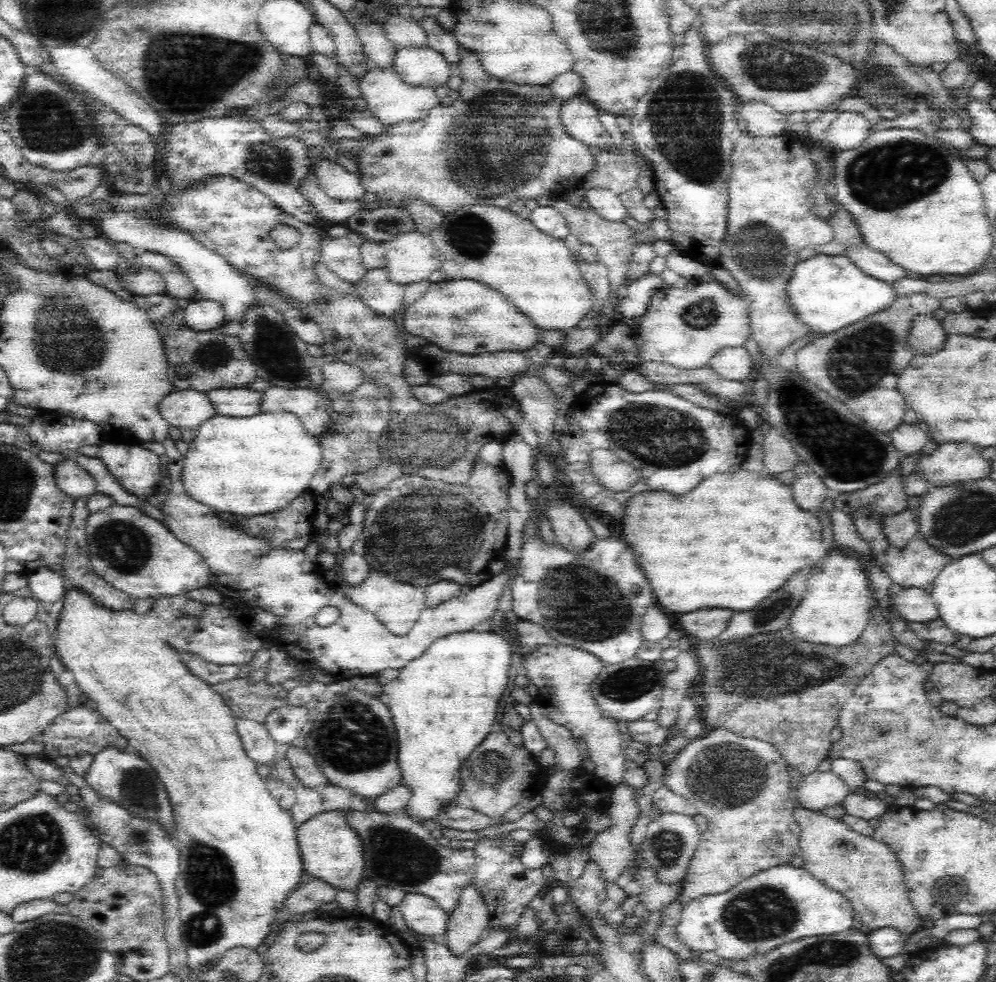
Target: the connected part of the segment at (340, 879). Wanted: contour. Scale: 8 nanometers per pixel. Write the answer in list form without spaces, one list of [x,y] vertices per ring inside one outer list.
[[[326,811],[297,827],[297,843],[302,857],[304,876],[320,879],[338,890],[356,892],[365,869],[364,851],[359,836],[340,811]]]

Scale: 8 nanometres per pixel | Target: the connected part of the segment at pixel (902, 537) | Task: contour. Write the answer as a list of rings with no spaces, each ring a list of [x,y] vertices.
[[[904,509],[900,514],[882,518],[882,525],[885,526],[885,536],[890,546],[895,548],[906,548],[912,540],[919,537],[919,525],[917,524],[917,512]]]

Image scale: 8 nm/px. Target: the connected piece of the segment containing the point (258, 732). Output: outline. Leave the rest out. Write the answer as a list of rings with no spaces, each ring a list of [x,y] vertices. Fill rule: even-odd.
[[[246,718],[236,720],[236,731],[240,735],[246,755],[257,764],[270,767],[276,756],[282,752],[281,747],[270,737],[264,723]]]

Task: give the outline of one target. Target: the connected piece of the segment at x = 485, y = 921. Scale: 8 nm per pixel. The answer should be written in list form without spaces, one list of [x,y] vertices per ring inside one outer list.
[[[473,880],[462,890],[456,908],[449,914],[446,930],[442,938],[443,943],[456,956],[464,956],[470,952],[470,948],[478,943],[490,930],[490,913],[484,904],[482,895],[479,893]]]

